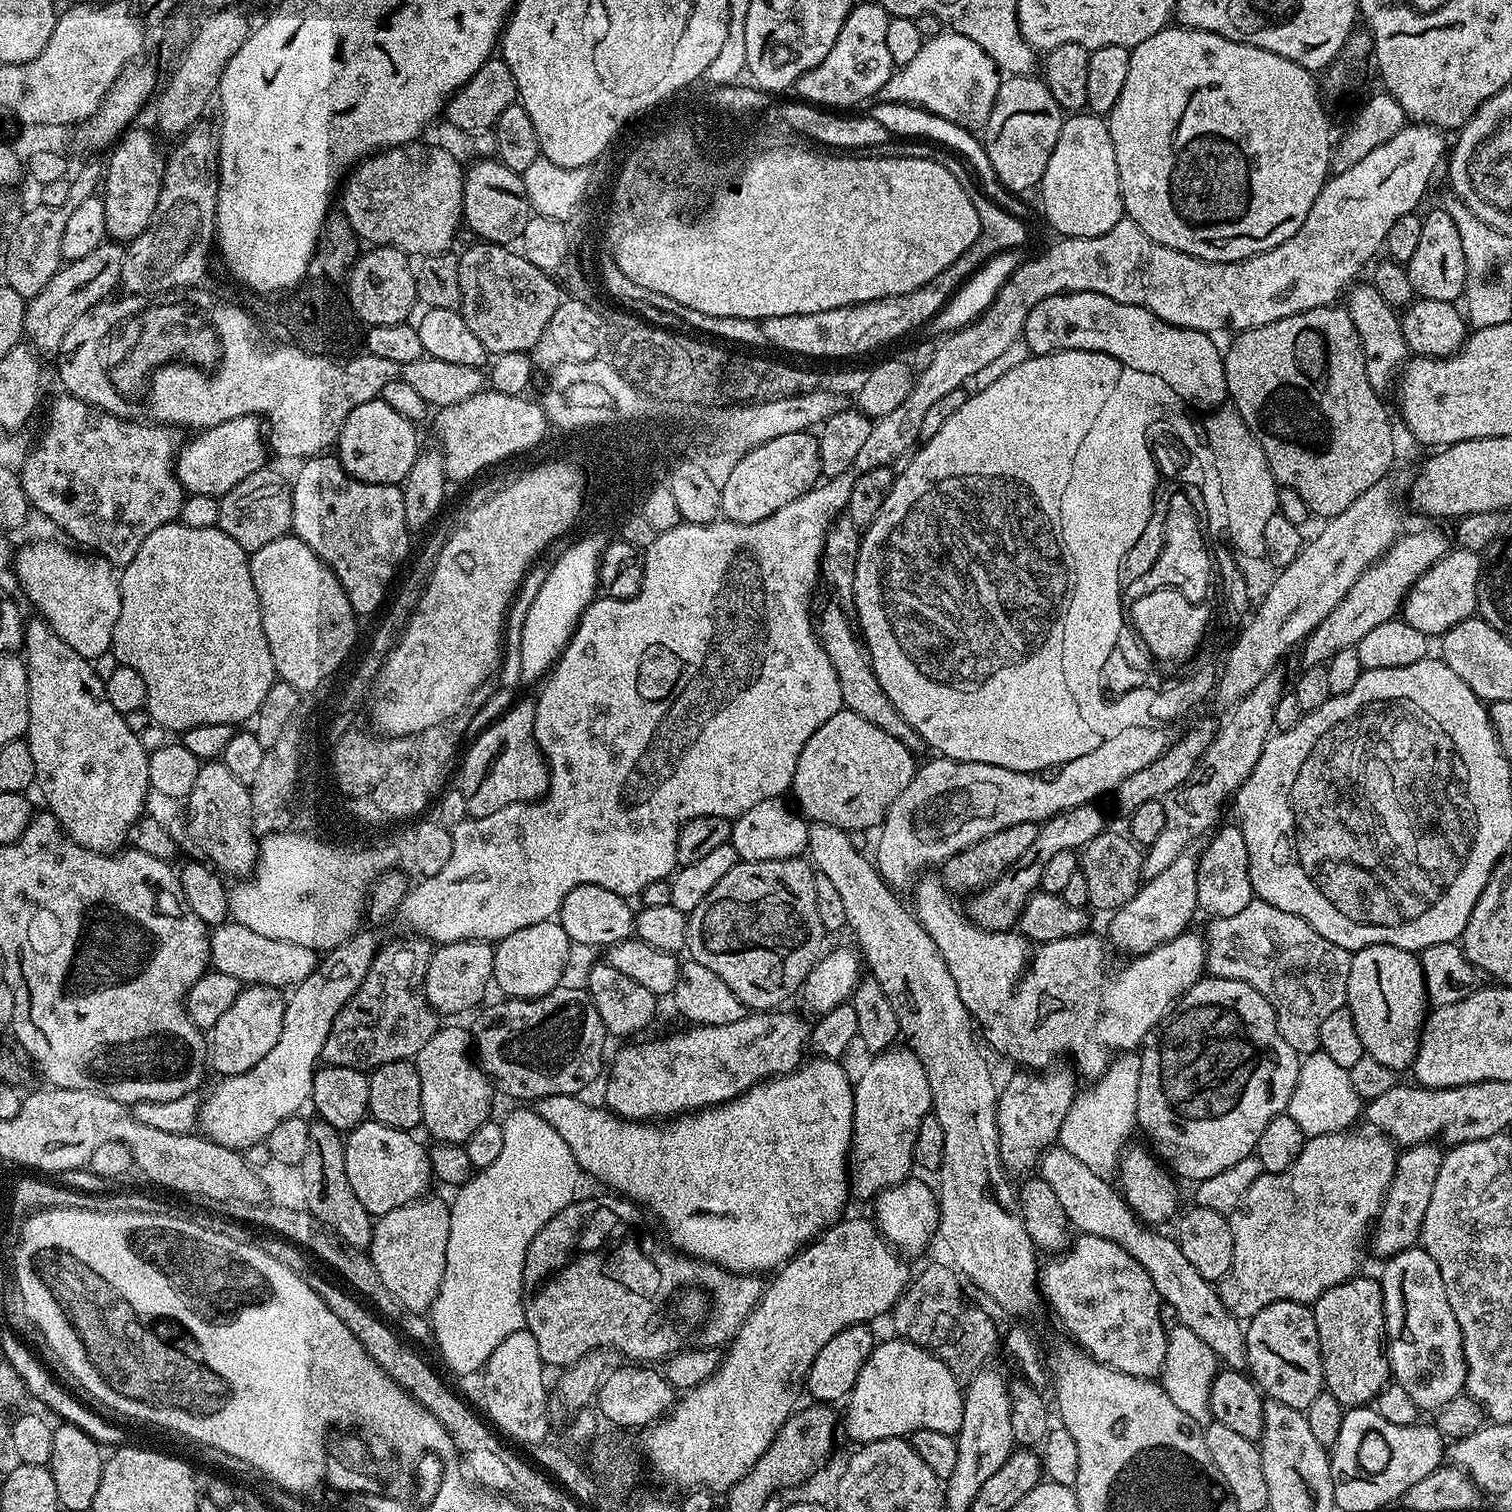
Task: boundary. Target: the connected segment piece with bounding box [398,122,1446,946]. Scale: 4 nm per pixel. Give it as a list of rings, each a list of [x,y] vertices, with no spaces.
[[[1409,123],[1398,134],[1394,134],[1390,142],[1382,142],[1378,150],[1370,150],[1370,154],[1366,154],[1362,162],[1350,166],[1350,170],[1342,170],[1329,175],[1318,198],[1314,198],[1314,206],[1310,206],[1310,214],[1306,214],[1306,222],[1302,222],[1302,226],[1298,226],[1298,230],[1293,236],[1286,238],[1286,242],[1265,252],[1254,254],[1245,260],[1214,262],[1194,258],[1190,254],[1154,242],[1133,220],[1127,218],[1119,220],[1113,228],[1106,230],[1106,234],[1098,234],[1094,238],[1070,236],[1057,239],[1058,242],[1053,248],[1046,249],[1041,256],[1034,257],[1033,255],[1026,259],[1020,268],[1014,270],[1009,280],[1001,286],[997,296],[990,302],[989,308],[972,324],[966,325],[959,331],[949,332],[936,344],[934,358],[930,358],[930,366],[926,366],[926,370],[915,377],[915,387],[912,393],[891,414],[879,417],[873,423],[870,435],[867,436],[866,443],[862,445],[862,450],[858,450],[858,458],[854,458],[849,471],[817,483],[816,487],[802,494],[802,498],[794,498],[794,502],[782,506],[782,510],[774,510],[774,514],[770,514],[770,518],[762,518],[762,522],[736,524],[733,520],[717,518],[710,524],[682,522],[676,528],[659,533],[656,541],[643,553],[644,577],[638,594],[625,600],[619,600],[610,595],[605,595],[604,600],[593,599],[587,610],[580,615],[576,629],[572,631],[572,639],[564,647],[564,652],[551,669],[550,675],[543,681],[544,689],[541,690],[540,697],[535,697],[534,738],[548,762],[550,773],[548,795],[535,802],[511,804],[502,810],[494,810],[494,814],[489,816],[463,820],[458,826],[451,828],[450,862],[446,862],[446,866],[442,866],[438,874],[423,877],[417,888],[416,885],[409,887],[408,893],[400,902],[398,916],[404,919],[405,926],[413,928],[416,931],[413,933],[417,937],[436,946],[453,944],[459,940],[499,942],[518,930],[526,930],[526,926],[534,926],[534,922],[553,919],[559,913],[566,894],[570,894],[570,890],[583,884],[602,886],[606,890],[614,890],[614,894],[625,898],[639,897],[644,887],[652,882],[668,880],[673,875],[677,867],[678,830],[687,820],[699,816],[735,818],[746,810],[758,806],[758,802],[766,802],[766,798],[783,797],[791,789],[794,770],[798,766],[798,756],[802,754],[802,746],[810,742],[810,734],[814,734],[814,730],[818,730],[818,726],[822,726],[826,718],[834,718],[834,714],[838,714],[844,708],[842,690],[838,690],[838,674],[834,674],[832,660],[828,657],[828,651],[824,649],[818,635],[817,625],[814,623],[812,591],[816,588],[816,579],[819,581],[822,576],[824,539],[828,533],[828,527],[832,525],[838,514],[847,509],[856,477],[866,474],[872,468],[891,466],[905,450],[917,446],[922,421],[924,415],[930,410],[930,406],[934,406],[938,398],[950,394],[950,390],[964,388],[967,380],[969,383],[980,370],[993,362],[994,358],[1006,353],[1012,343],[1021,339],[1024,323],[1030,310],[1034,310],[1038,302],[1056,296],[1060,292],[1097,292],[1106,298],[1114,298],[1114,302],[1142,306],[1168,324],[1209,334],[1224,332],[1227,328],[1232,334],[1245,332],[1248,328],[1278,322],[1278,318],[1286,318],[1290,314],[1333,305],[1337,301],[1335,299],[1340,290],[1344,287],[1347,289],[1357,279],[1355,276],[1377,259],[1375,258],[1376,251],[1384,248],[1384,239],[1386,234],[1390,234],[1390,226],[1394,226],[1398,218],[1411,216],[1417,211],[1416,207],[1419,206],[1420,199],[1423,198],[1424,191],[1427,190],[1428,183],[1431,182],[1432,175],[1436,172],[1436,163],[1439,162],[1440,155],[1442,155],[1441,160],[1445,155],[1444,136],[1445,133],[1441,129],[1431,124]]]

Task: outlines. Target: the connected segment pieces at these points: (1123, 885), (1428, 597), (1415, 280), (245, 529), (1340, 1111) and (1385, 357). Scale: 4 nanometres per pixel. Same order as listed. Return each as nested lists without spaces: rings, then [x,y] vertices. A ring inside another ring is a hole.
[[[1105,830],[1093,838],[1089,844],[1085,844],[1079,853],[1079,872],[1086,878],[1088,903],[1093,909],[1096,907],[1098,911],[1105,914],[1130,902],[1130,898],[1134,898],[1134,894],[1140,889],[1142,883],[1140,871],[1144,857],[1141,845],[1137,844],[1131,835],[1121,832]]]
[[[1463,550],[1449,551],[1433,568],[1426,570],[1408,595],[1404,597],[1402,618],[1414,630],[1422,630],[1429,638],[1439,638],[1454,627],[1458,622],[1468,619],[1477,611],[1476,595],[1480,585],[1482,571],[1482,556],[1478,552]],[[1481,560],[1481,564],[1480,564]]]
[[[1436,206],[1433,212],[1423,213],[1422,239],[1414,250],[1414,258],[1406,265],[1412,291],[1422,300],[1459,301],[1467,286],[1466,257],[1462,252],[1461,237],[1454,221],[1444,207]]]
[[[272,466],[259,468],[254,474],[250,474],[250,478],[242,478],[242,482],[238,482],[238,486],[230,489],[225,496],[219,497],[220,502],[220,522],[218,527],[230,538],[234,538],[234,542],[238,542],[238,546],[242,546],[242,550],[249,554],[262,550],[262,546],[266,546],[266,542],[274,542],[274,538],[282,538],[289,535],[292,526],[292,485],[280,472],[275,472]]]
[[[1322,1051],[1307,1053],[1299,1068],[1298,1082],[1291,1095],[1286,1114],[1298,1122],[1305,1137],[1321,1136],[1326,1133],[1341,1132],[1349,1129],[1362,1112],[1362,1099],[1352,1087],[1349,1069],[1338,1065]]]
[[[1370,282],[1359,284],[1357,283],[1347,293],[1349,296],[1346,307],[1364,347],[1366,378],[1370,378],[1370,386],[1374,386],[1376,392],[1384,394],[1387,393],[1386,390],[1391,384],[1393,387],[1394,377],[1403,369],[1409,359],[1408,343],[1402,334],[1397,309],[1391,308],[1386,302],[1386,298],[1382,298],[1382,294],[1378,294],[1378,290]]]

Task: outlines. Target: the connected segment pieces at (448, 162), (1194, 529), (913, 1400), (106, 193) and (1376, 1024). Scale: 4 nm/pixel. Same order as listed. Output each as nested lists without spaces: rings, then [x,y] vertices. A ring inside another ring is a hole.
[[[423,142],[402,144],[399,148],[381,150],[355,165],[347,173],[342,184],[342,207],[351,217],[358,236],[365,241],[396,247],[409,257],[415,258],[447,252],[453,247],[452,239],[462,228],[464,214],[464,168],[461,161],[451,157],[440,147],[432,148]]]
[[[1188,486],[1180,491],[1184,492],[1176,492],[1169,498],[1168,509],[1164,512],[1164,545],[1161,546],[1160,553],[1141,576],[1133,578],[1129,588],[1127,585],[1123,589],[1122,596],[1125,601],[1134,601],[1148,592],[1163,588],[1174,588],[1195,604],[1209,599],[1206,589],[1208,581],[1214,577],[1214,564],[1209,559],[1210,536],[1206,531],[1208,506],[1203,502],[1199,487]]]
[[[891,1338],[885,1344],[877,1343],[870,1358],[862,1366],[856,1384],[847,1397],[848,1417],[842,1424],[848,1427],[848,1436],[856,1440],[857,1445],[869,1444],[887,1436],[907,1437],[918,1430],[938,1430],[947,1436],[955,1436],[962,1426],[964,1392],[961,1381],[954,1378],[951,1370],[945,1366],[933,1352],[919,1348],[903,1338]]]
[[[129,127],[128,131],[116,141],[111,149],[112,157],[106,163],[106,171],[102,179],[102,199],[104,202],[104,214],[108,236],[116,242],[130,242],[150,226],[150,218],[154,214],[154,206],[158,202],[158,194],[164,177],[166,163],[165,153],[160,153],[160,144],[147,132],[149,129]]]
[[[1375,944],[1353,952],[1346,1007],[1352,1011],[1365,1053],[1384,1067],[1407,1069],[1416,1058],[1420,1029],[1430,1008],[1419,955],[1389,944]]]

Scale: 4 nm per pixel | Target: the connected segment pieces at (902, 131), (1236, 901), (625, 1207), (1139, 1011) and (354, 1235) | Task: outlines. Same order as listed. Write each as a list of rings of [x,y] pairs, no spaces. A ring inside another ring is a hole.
[[[877,101],[874,105],[876,106],[870,110],[870,115],[886,128],[889,135],[896,138],[925,140],[956,153],[959,157],[963,158],[963,161],[975,174],[975,177],[980,181],[981,191],[985,193],[993,203],[1002,207],[1002,209],[1006,209],[1006,211],[1018,218],[1025,219],[1027,217],[1028,208],[1021,201],[1023,199],[1015,196],[999,182],[992,162],[990,162],[990,158],[988,158],[987,151],[984,148],[983,141],[975,133],[917,106],[881,101]]]
[[[1238,826],[1215,829],[1212,841],[1199,853],[1198,862],[1198,905],[1209,912],[1212,918],[1230,918],[1234,914],[1246,910],[1246,906],[1254,893],[1250,882],[1250,866],[1246,854],[1246,838],[1242,838],[1242,830]]]
[[[604,1194],[597,1200],[583,1200],[577,1198],[572,1203],[567,1204],[530,1242],[528,1253],[524,1259],[524,1328],[534,1336],[538,1342],[538,1350],[545,1365],[560,1364],[567,1366],[574,1363],[582,1354],[586,1354],[595,1348],[614,1348],[620,1353],[621,1357],[630,1359],[632,1362],[657,1362],[663,1361],[665,1357],[674,1352],[682,1352],[686,1348],[720,1348],[727,1345],[736,1331],[744,1325],[744,1319],[756,1308],[756,1304],[764,1296],[766,1287],[765,1281],[756,1274],[733,1274],[720,1268],[716,1264],[711,1264],[708,1260],[695,1260],[692,1256],[686,1256],[683,1252],[671,1247],[660,1245],[660,1240],[644,1225],[642,1209],[639,1204],[632,1203],[627,1198],[621,1198],[616,1194]],[[540,1268],[552,1268],[552,1280],[548,1284],[540,1284]]]
[[[936,874],[921,875],[911,889],[914,915],[926,934],[934,938],[938,954],[942,954],[950,970],[950,978],[954,978],[954,986],[958,986],[958,998],[962,998],[968,1015],[978,1025],[979,1031],[980,1028],[984,1031],[983,1043],[988,1043],[998,1055],[1020,1064],[1016,1066],[1021,1069],[1047,1070],[1059,1061],[1056,1060],[1059,1056],[1069,1056],[1081,1077],[1099,1078],[1117,1054],[1139,1049],[1153,1028],[1173,1011],[1180,997],[1186,995],[1190,986],[1197,984],[1205,975],[1206,940],[1195,930],[1183,932],[1153,952],[1133,955],[1129,964],[1113,972],[1108,965],[1109,945],[1093,934],[1039,945],[1028,964],[1030,944],[1019,931],[987,932],[985,928],[977,927],[961,909],[959,912],[952,908],[953,897],[945,888],[943,879],[932,875]]]
[[[321,1120],[313,1121],[309,1125],[309,1130],[307,1153],[298,1166],[306,1192],[305,1208],[312,1216],[338,1233],[346,1243],[361,1250],[367,1249],[372,1242],[374,1220],[362,1206],[362,1202],[359,1202],[358,1196],[351,1189],[350,1180],[346,1176],[343,1139],[336,1128]]]

